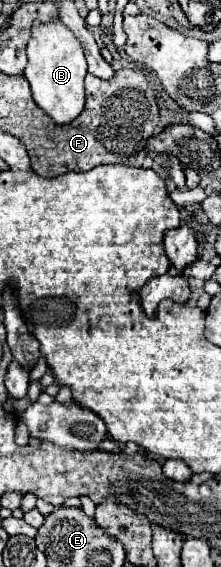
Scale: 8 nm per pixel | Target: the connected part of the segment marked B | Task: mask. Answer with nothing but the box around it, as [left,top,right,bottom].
[24,19,86,125]

